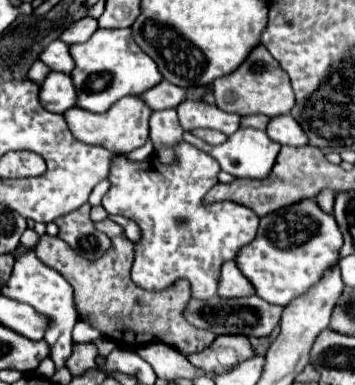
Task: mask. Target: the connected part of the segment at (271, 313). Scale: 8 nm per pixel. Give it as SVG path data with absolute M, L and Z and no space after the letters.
M247 296L247 298L231 298L231 300L225 300L225 298L211 298L207 302L201 302L201 300L191 300L187 310L185 310L185 318L193 324L193 326L199 326L203 330L211 330L213 334L245 334L247 338L255 336L255 338L261 338L261 336L267 336L273 332L273 328L279 324L281 320L281 314L283 314L283 306L275 306L275 304L269 304L265 300L261 300L259 296Z

